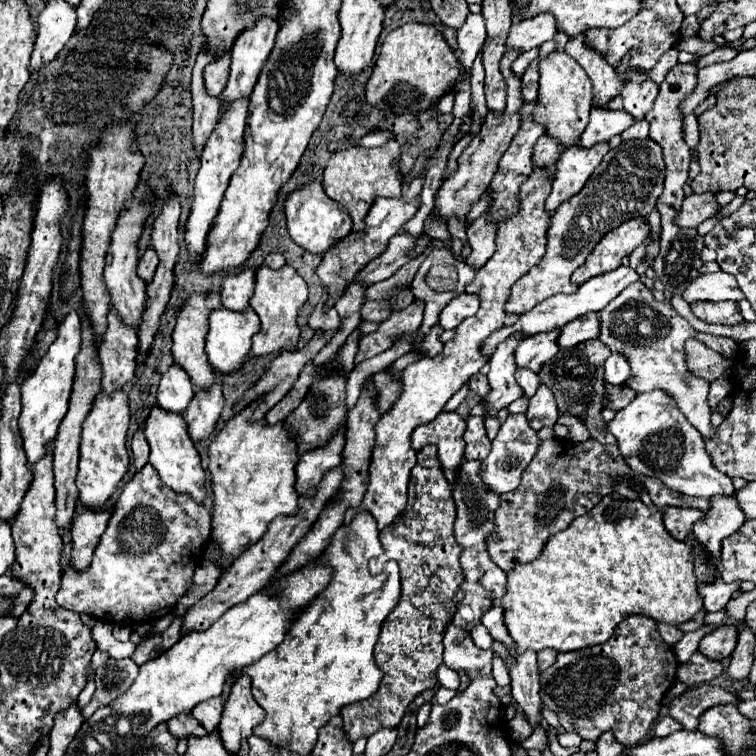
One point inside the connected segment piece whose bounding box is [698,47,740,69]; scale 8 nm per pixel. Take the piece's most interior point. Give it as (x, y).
(721, 54)

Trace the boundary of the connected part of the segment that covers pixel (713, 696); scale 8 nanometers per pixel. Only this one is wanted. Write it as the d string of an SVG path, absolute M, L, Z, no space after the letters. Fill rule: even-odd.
M700 684L696 688L686 690L680 698L672 700L670 716L678 720L686 730L694 730L698 726L698 718L706 708L734 702L736 696L728 690L712 684Z

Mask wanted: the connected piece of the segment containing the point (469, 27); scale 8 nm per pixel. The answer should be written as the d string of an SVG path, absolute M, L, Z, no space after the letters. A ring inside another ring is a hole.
M470 14L462 28L458 28L458 46L460 46L460 62L466 70L472 68L472 62L486 40L486 24L482 14Z

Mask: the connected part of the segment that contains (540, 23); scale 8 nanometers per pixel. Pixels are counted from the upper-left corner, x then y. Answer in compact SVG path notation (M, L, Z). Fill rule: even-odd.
M542 12L512 24L506 48L518 48L520 52L526 52L534 46L544 44L546 40L552 40L554 36L556 36L556 18L550 12Z

